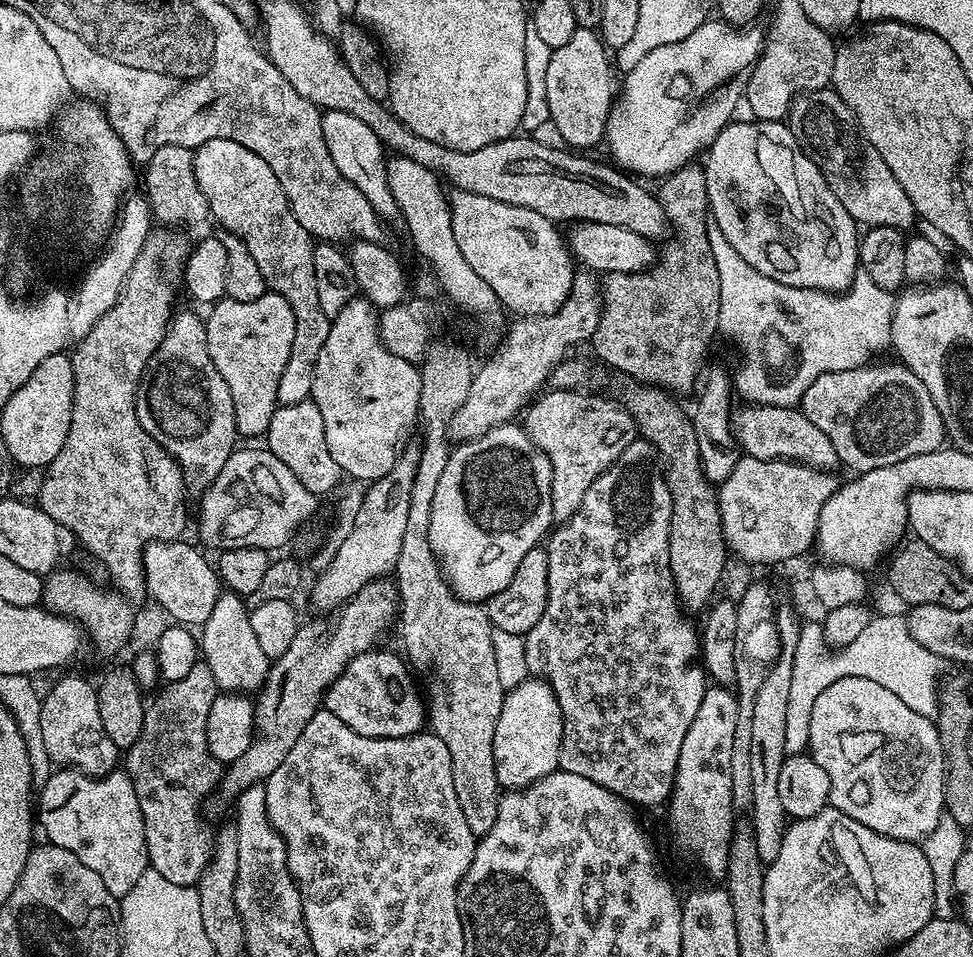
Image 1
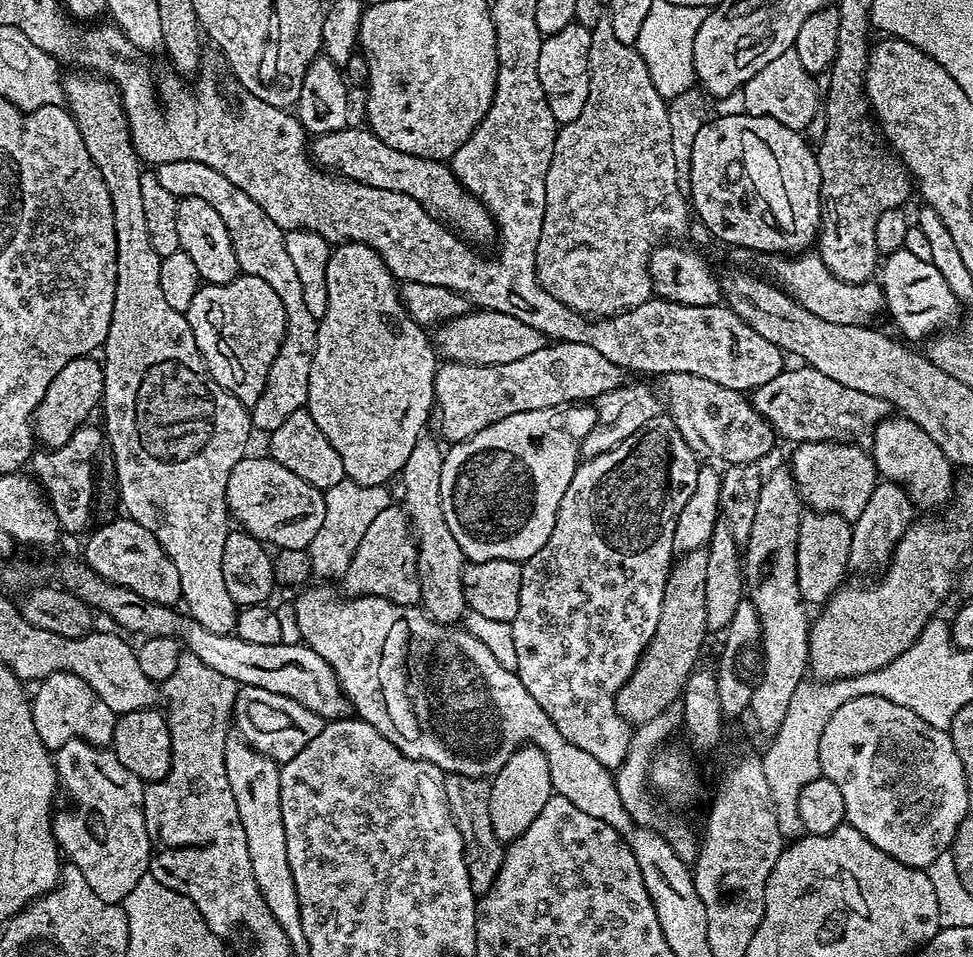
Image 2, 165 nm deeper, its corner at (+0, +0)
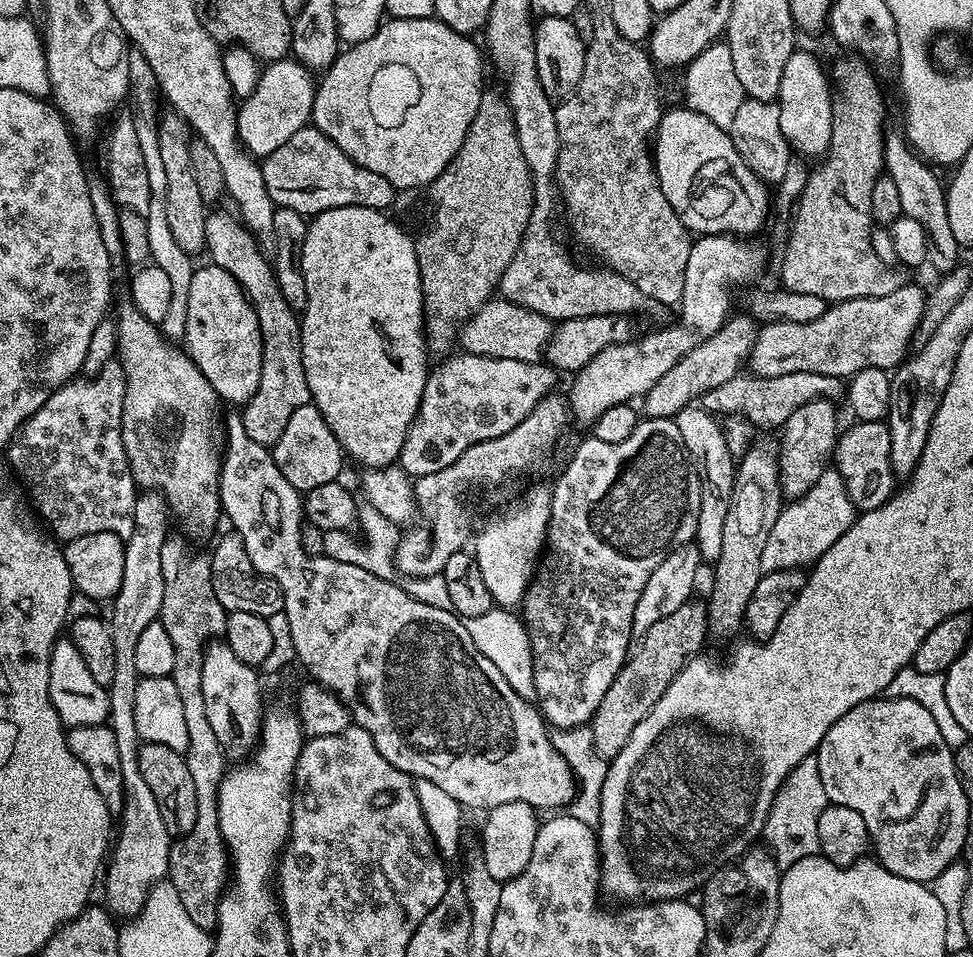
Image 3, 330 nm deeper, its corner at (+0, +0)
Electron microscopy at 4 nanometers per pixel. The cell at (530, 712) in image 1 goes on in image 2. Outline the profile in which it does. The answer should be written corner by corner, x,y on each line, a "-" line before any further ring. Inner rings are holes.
535,744
517,748
502,766
502,770
491,777
490,783
490,822
494,822
494,834
502,842
517,840
526,826
530,826
530,822
542,814
542,806
546,806
554,794
546,754
542,754
542,750

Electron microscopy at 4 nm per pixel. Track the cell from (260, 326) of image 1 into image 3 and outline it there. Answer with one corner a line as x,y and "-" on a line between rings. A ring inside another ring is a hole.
205,263
205,268
197,267
193,271
190,278
190,294
186,302
186,330
184,331
183,347
186,349
189,358
198,366
198,370
202,370
202,374
206,378
206,382
210,382
210,386
216,391
217,397
221,401
224,400
228,404
237,404
243,406
248,403
250,398
254,398
254,394
258,390
258,378
262,378
262,330
258,326
258,314
254,310
254,306
248,300
248,295
240,289
240,284
233,278
224,268
218,267
217,264

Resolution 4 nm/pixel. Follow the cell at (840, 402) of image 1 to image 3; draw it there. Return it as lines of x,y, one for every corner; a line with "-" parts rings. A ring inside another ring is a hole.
741,374
730,378
730,382
722,382
722,386
714,386
714,390
706,390
702,397
702,407
713,414
724,416
741,416
746,418
757,429
779,429
798,410
798,406
806,406
811,400
839,401
845,395
846,384
839,376
826,374
778,374
777,376
757,376

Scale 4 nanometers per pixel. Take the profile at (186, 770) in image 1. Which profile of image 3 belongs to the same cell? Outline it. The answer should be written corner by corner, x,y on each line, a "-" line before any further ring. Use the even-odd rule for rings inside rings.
176,534
169,535
162,546
162,610
159,621
166,626
166,634
170,634
170,643
174,646
171,677
174,686
178,686
182,715
186,717
188,751
183,753
183,758
194,781
197,806
194,826
173,843
168,854
166,878
174,890
178,890
178,898
182,906
186,906
186,914
190,914
194,926
212,930
216,927
216,908
230,880
230,861
222,830
218,826
218,790
226,771
226,757
206,719
206,702
202,702
202,658
209,641
223,637
228,613
214,594
211,559
205,553
203,556
200,552
191,552
187,542

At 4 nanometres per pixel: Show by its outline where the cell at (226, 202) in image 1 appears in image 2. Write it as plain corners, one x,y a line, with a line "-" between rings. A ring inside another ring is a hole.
183,160
182,162
166,162
155,165
154,168
158,182
166,186
177,198
193,196
194,198
206,198
214,210
226,222
230,240
233,242
235,257
241,273
254,278
262,278
282,298
282,306
286,310
286,334
282,338
282,346
274,358
274,366
270,366
270,374
266,374
266,386
262,390
262,398
250,405
252,426
257,433
270,434
290,418
299,408
308,403
308,387
310,386
310,362
314,362
314,346
318,346
319,320
310,314
306,302
302,298
302,282
298,279
298,273
294,270
294,261
290,259
290,253
286,251
284,241
284,229
279,228
246,194
226,178
226,174
218,174
218,170
210,170
202,162

